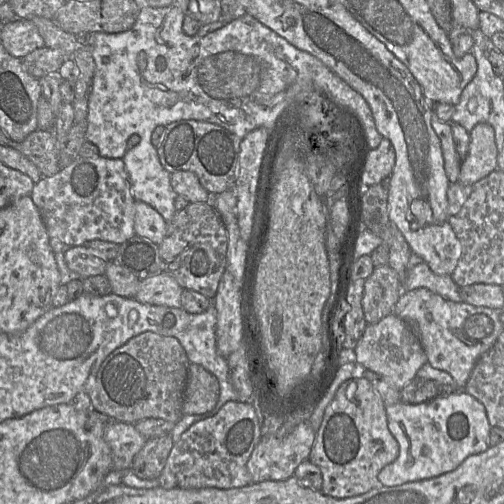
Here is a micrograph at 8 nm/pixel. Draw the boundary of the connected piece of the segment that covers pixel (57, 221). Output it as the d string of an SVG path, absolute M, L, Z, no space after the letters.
M102 156L78 157L67 167L35 183L31 198L40 211L50 238L57 238L69 247L84 245L91 240L104 240L122 244L135 235L135 199L125 164L121 159Z

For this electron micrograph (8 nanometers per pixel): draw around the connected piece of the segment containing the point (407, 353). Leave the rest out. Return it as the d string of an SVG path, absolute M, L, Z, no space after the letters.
M394 313L376 324L368 324L354 351L357 363L389 379L400 390L414 379L418 370L428 362L417 334Z

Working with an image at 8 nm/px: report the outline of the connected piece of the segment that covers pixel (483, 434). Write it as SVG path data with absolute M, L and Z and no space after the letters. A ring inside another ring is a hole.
M465 390L409 404L386 405L388 429L399 444L399 455L381 469L378 480L392 487L433 478L456 469L468 456L490 447L490 429L484 405Z

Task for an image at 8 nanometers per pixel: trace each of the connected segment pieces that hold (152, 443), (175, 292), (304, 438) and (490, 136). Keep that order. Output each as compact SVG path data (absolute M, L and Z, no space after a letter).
M170 435L148 439L134 457L131 470L141 479L158 479L173 445Z
M163 272L141 280L134 299L145 304L181 308L183 291L171 275Z
M309 421L299 423L283 438L262 436L247 462L247 470L251 476L252 483L281 481L294 476L298 465L309 459L315 438L316 431L312 428Z
M478 123L470 133L469 150L462 160L459 179L463 185L472 185L497 170L497 146L491 125Z

